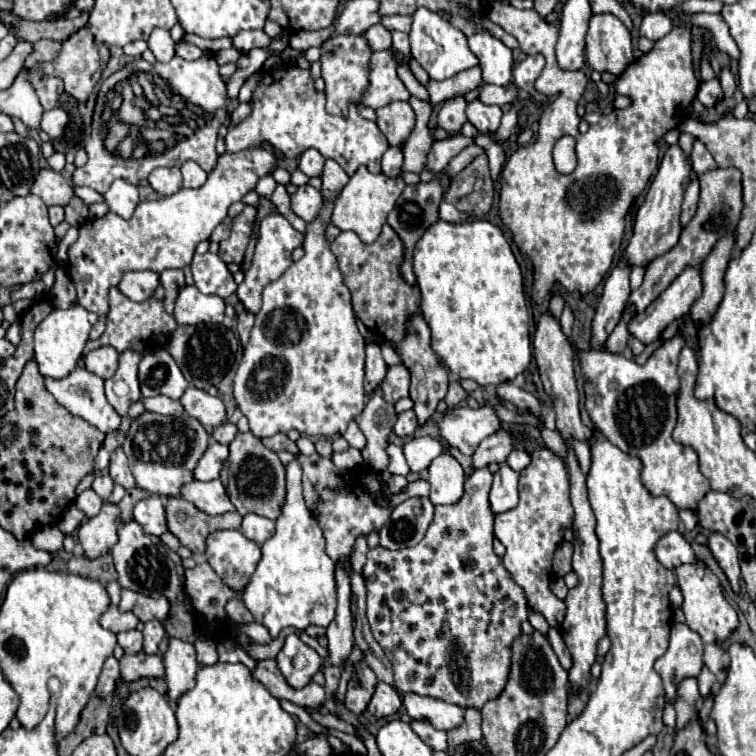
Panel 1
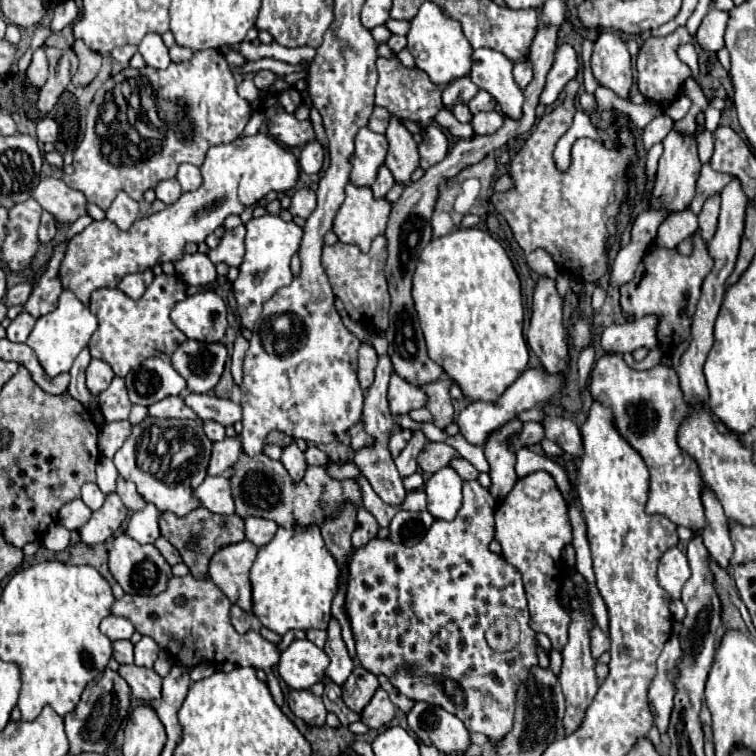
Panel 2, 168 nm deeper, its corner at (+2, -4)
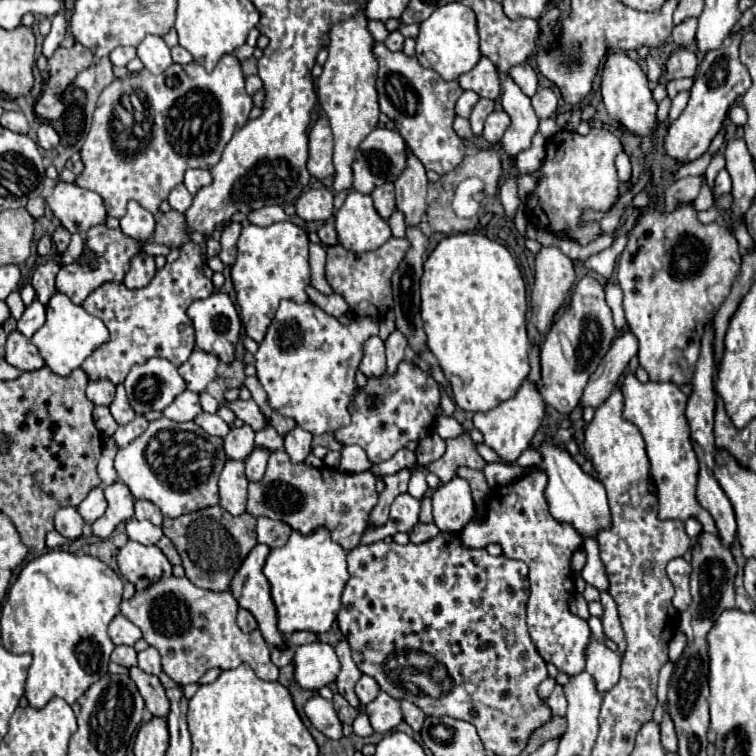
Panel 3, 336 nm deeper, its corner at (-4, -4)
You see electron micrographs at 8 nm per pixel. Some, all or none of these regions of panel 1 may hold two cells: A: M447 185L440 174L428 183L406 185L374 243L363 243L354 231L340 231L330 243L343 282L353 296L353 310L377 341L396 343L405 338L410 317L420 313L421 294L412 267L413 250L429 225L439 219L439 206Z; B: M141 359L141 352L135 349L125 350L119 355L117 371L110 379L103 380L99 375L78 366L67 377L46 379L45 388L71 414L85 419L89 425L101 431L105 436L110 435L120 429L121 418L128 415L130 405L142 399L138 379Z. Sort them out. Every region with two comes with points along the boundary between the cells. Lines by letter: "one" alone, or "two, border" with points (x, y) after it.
A: two, border (386, 224), (394, 230), (404, 246), (400, 274), (409, 283), (415, 284)
B: two, border (104, 380), (103, 390), (106, 400), (121, 416)

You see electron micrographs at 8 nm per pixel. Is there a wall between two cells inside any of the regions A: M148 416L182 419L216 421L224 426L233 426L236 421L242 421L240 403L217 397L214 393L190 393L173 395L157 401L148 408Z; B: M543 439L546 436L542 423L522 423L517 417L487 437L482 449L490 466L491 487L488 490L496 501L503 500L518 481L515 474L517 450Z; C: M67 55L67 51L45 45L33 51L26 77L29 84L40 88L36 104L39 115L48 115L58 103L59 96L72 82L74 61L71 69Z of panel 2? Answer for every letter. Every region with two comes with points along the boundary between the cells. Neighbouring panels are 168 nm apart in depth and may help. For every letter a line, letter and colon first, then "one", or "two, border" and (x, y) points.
A: two, border (184, 395), (184, 402), (198, 419)
B: two, border (524, 423), (510, 442), (511, 448), (515, 452)
C: two, border (46, 46), (47, 78), (41, 88)

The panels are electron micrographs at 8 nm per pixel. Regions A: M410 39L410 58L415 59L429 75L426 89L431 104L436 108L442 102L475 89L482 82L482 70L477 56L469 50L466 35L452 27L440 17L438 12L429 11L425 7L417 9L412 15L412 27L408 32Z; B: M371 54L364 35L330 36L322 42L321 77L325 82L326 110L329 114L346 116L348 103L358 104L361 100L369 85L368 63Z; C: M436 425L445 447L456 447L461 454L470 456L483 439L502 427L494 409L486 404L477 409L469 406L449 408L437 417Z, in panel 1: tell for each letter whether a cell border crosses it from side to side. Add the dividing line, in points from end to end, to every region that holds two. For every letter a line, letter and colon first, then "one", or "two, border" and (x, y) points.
A: two, border (477, 65), (461, 70), (451, 76), (430, 79)
B: one
C: one

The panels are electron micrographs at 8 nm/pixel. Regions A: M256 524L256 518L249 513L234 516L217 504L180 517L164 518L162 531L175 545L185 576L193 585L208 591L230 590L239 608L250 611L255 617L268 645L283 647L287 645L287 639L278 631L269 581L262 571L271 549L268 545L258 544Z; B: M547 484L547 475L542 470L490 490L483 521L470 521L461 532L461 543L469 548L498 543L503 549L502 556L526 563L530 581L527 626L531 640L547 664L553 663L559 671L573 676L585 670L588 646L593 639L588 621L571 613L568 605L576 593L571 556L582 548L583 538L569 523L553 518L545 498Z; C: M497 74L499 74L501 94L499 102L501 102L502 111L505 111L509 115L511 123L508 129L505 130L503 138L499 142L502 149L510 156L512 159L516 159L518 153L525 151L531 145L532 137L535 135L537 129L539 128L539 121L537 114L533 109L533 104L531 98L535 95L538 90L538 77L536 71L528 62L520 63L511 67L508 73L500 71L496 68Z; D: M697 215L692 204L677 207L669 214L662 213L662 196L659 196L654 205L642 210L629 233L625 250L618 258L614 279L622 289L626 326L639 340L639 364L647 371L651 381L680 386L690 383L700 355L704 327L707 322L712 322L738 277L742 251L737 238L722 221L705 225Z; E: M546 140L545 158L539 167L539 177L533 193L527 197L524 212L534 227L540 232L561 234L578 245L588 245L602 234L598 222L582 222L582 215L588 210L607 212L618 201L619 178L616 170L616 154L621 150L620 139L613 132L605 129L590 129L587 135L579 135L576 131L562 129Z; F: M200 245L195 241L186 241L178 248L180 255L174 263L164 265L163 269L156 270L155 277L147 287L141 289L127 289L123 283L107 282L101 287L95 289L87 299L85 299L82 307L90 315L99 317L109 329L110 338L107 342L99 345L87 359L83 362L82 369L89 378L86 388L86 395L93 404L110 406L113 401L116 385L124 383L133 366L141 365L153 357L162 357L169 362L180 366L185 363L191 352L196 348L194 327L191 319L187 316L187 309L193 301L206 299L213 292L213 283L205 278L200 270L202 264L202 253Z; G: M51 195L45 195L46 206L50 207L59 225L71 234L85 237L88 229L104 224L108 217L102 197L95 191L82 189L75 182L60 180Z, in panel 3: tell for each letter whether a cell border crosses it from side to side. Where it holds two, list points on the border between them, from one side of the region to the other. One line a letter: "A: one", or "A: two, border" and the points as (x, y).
A: two, border (258, 544), (244, 557), (230, 578), (230, 589)
B: one
C: two, border (508, 73), (510, 78), (529, 98)
D: one
E: one
F: two, border (90, 380), (103, 377), (108, 378), (115, 385)
G: one

